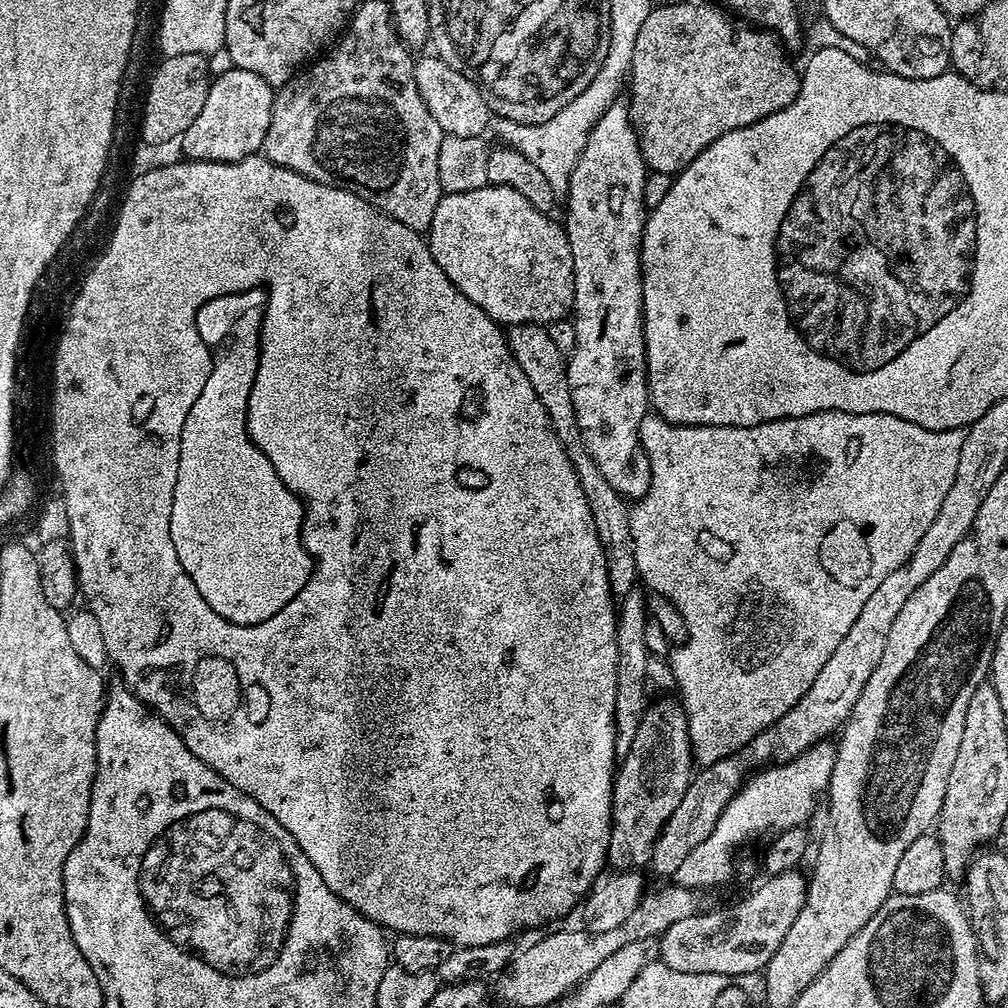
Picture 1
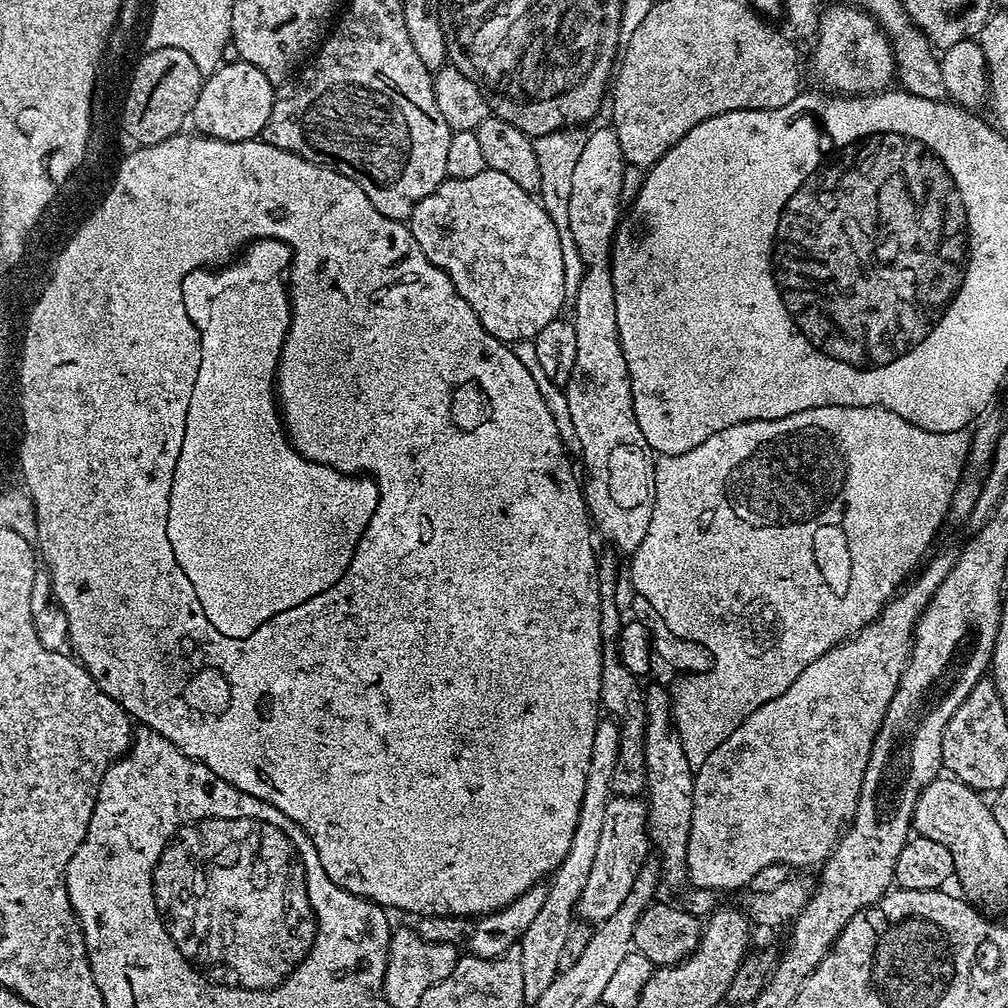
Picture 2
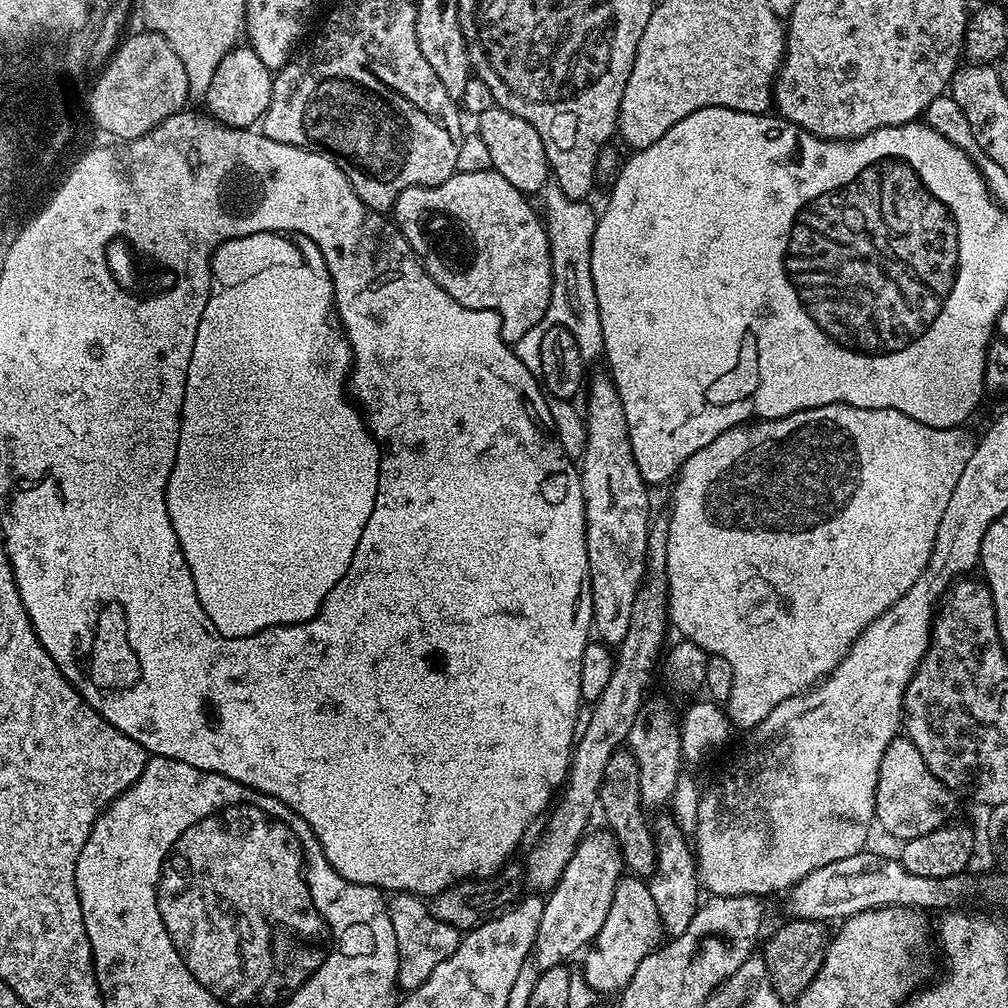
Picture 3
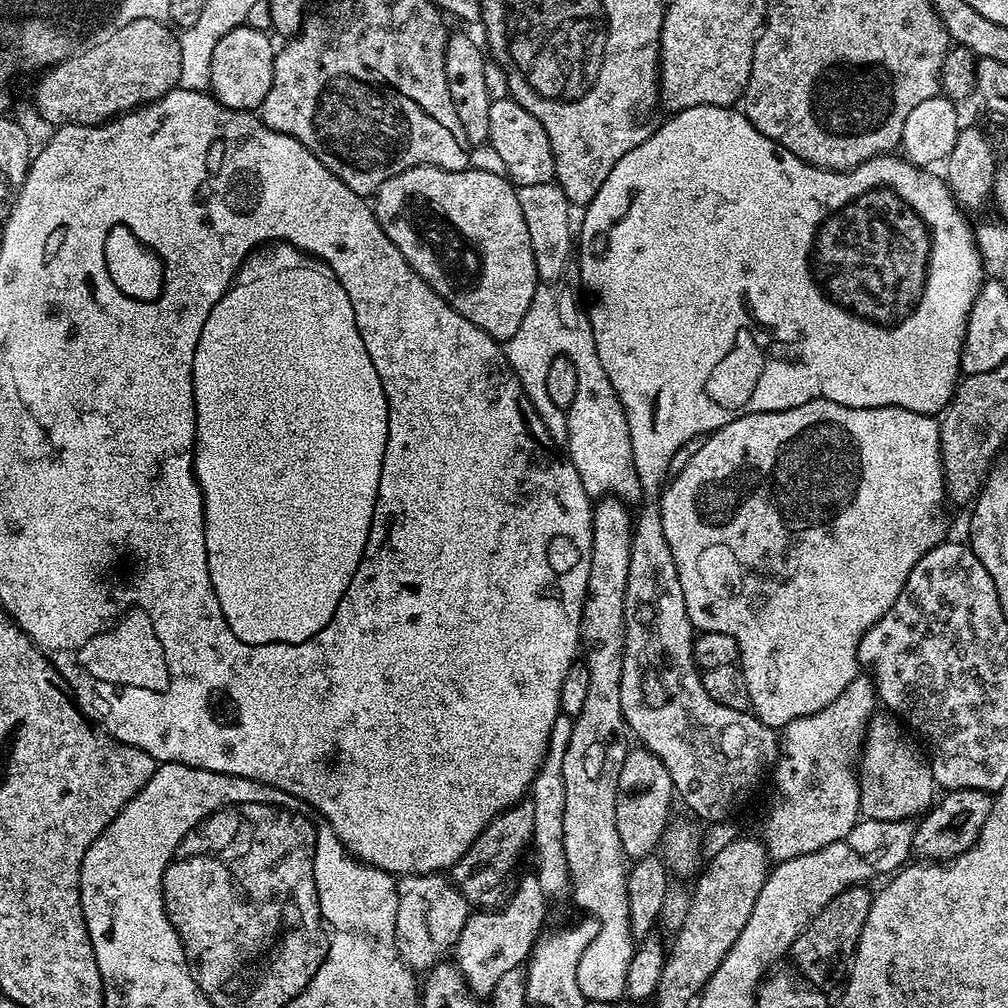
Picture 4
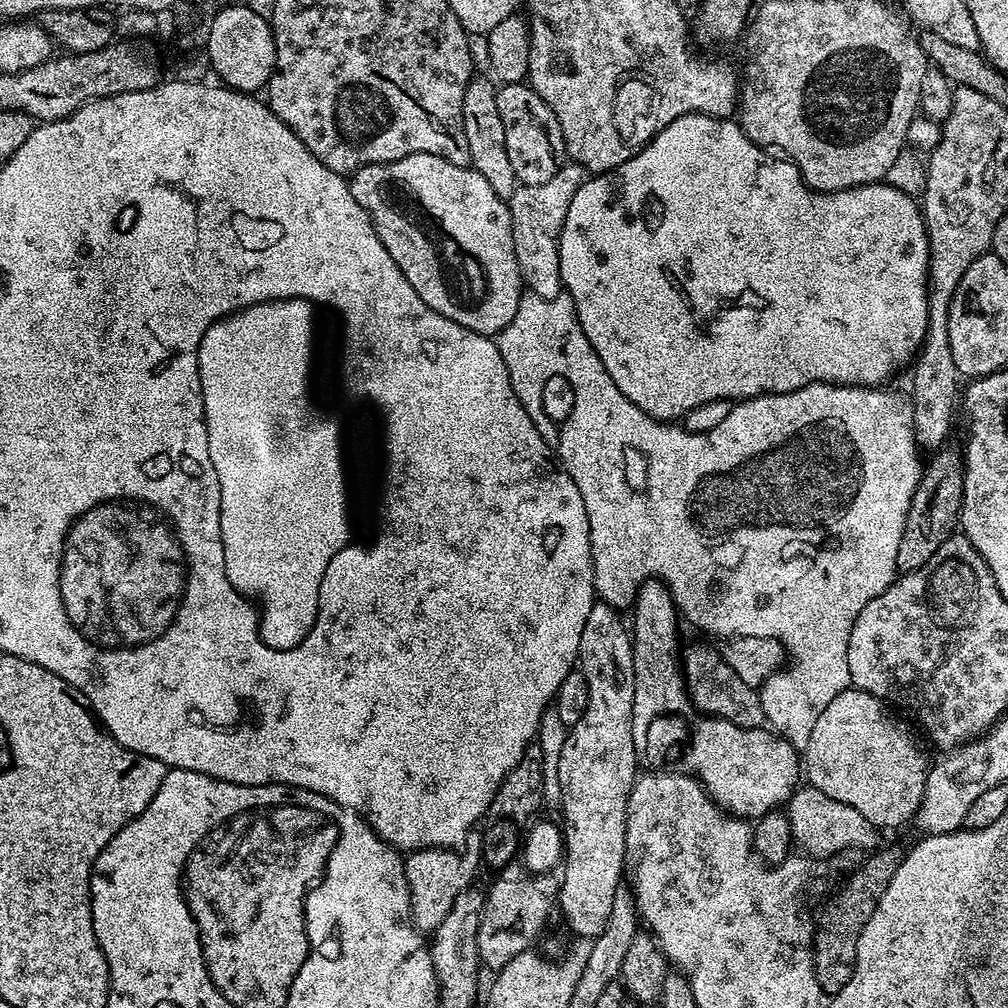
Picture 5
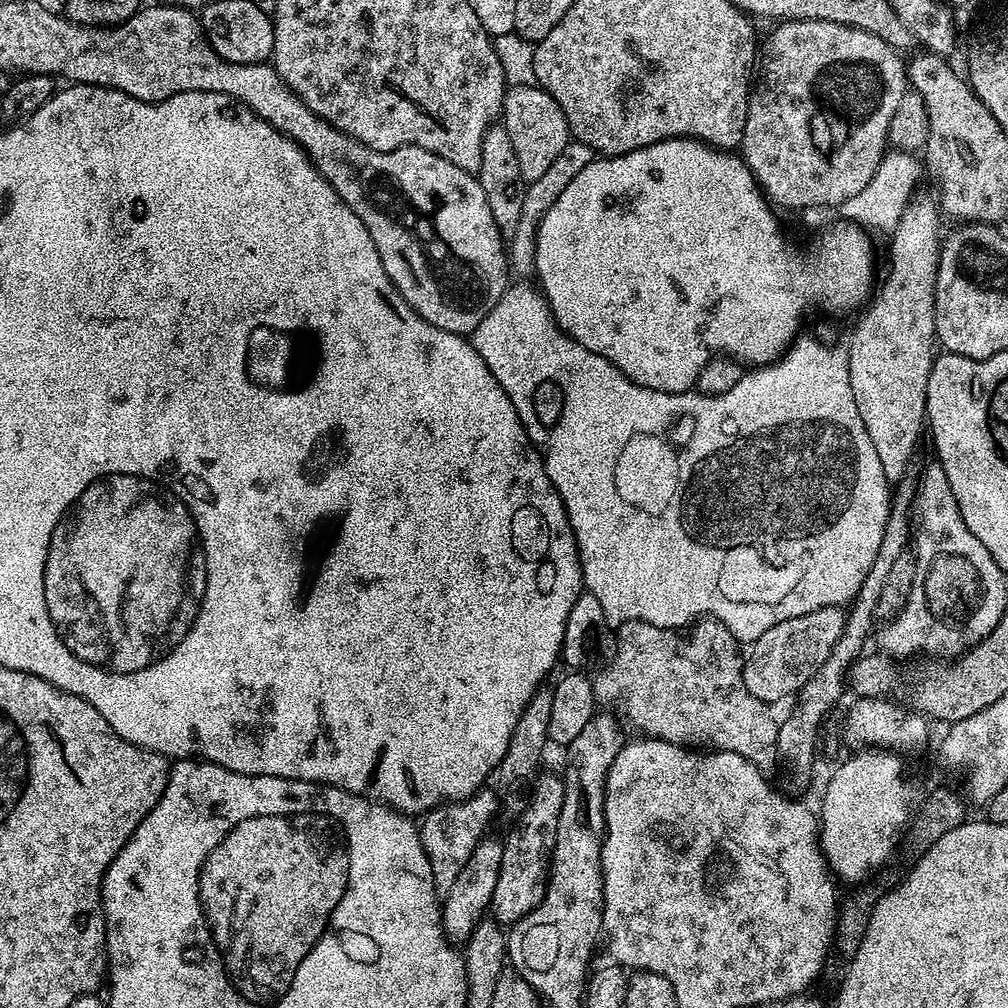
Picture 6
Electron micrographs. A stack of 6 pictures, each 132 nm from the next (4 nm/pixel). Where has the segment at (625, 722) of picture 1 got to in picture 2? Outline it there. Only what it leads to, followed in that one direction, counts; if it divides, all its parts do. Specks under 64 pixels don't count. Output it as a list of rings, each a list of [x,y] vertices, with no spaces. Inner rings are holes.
[[[606,716],[597,721],[594,745],[588,761],[586,790],[583,792],[579,825],[575,830],[574,842],[566,858],[553,873],[552,879],[554,880],[549,883],[542,910],[535,915],[534,922],[530,922],[524,936],[518,941],[525,1005],[530,1006],[538,1002],[538,998],[542,998],[543,992],[550,987],[550,982],[554,982],[556,973],[561,971],[562,946],[566,946],[566,938],[570,934],[574,917],[577,915],[582,890],[585,889],[594,853],[598,848],[603,815],[612,797],[611,780],[618,758],[619,730],[620,725],[613,717]]]

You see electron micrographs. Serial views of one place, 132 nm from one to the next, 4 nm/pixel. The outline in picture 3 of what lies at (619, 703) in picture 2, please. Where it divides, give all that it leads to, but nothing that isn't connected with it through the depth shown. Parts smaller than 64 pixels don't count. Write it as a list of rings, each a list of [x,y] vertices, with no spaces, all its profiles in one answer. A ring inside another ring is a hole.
[[[617,750],[606,764],[604,780],[598,792],[598,806],[604,810],[605,824],[616,839],[625,867],[637,877],[646,878],[654,873],[656,843],[651,827],[644,825],[643,804],[638,786],[638,764],[631,752]]]

